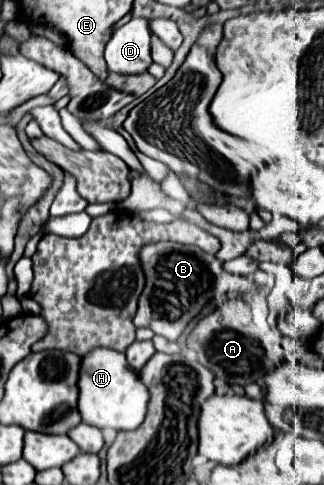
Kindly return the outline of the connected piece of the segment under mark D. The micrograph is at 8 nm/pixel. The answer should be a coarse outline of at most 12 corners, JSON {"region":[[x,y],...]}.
{"region":[[133,17],[105,47],[113,73],[147,73],[151,33]]}

